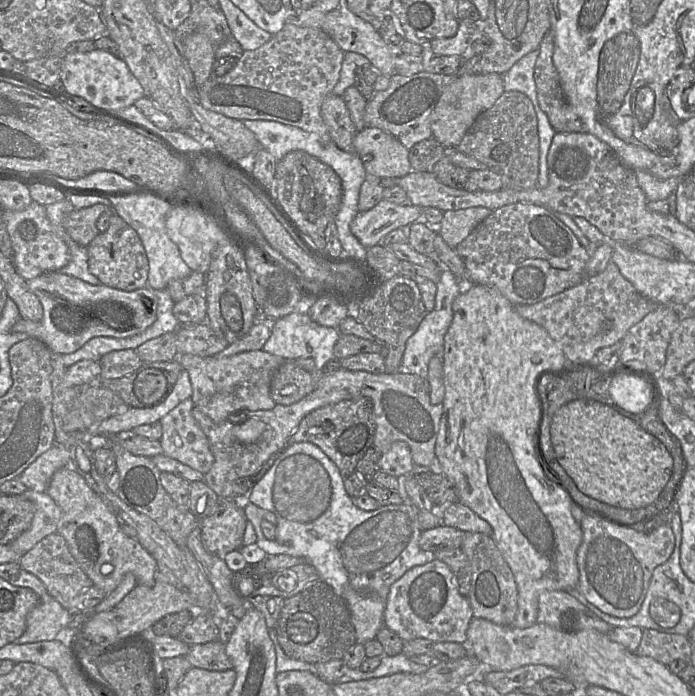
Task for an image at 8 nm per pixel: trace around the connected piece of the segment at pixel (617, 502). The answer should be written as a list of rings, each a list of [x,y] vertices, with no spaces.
[[[577,399],[573,400],[558,409],[553,417],[551,424],[551,439],[554,445],[555,458],[558,464],[566,471],[566,473],[575,482],[578,489],[587,496],[594,498],[600,502],[609,504],[614,507],[627,509],[626,511],[619,511],[624,513],[641,513],[641,510],[651,505],[659,497],[667,482],[669,481],[673,471],[673,458],[666,449],[665,445],[655,436],[644,430],[636,419],[631,418],[635,415],[624,415],[616,408],[601,402],[591,399]]]

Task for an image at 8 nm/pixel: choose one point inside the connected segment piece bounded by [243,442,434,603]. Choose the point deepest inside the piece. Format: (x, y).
(317, 520)

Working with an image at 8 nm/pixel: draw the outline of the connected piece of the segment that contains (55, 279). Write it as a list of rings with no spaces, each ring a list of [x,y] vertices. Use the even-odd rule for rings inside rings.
[[[60,271],[43,273],[27,284],[43,307],[43,318],[33,322],[20,317],[12,331],[42,341],[53,354],[73,353],[95,337],[132,337],[146,330],[156,319],[157,297],[148,287],[127,292],[104,284],[91,285]]]

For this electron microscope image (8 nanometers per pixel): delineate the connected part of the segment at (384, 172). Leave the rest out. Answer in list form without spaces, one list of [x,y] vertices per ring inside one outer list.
[[[365,127],[357,132],[353,145],[368,175],[380,179],[401,178],[412,171],[409,150],[379,128]]]

